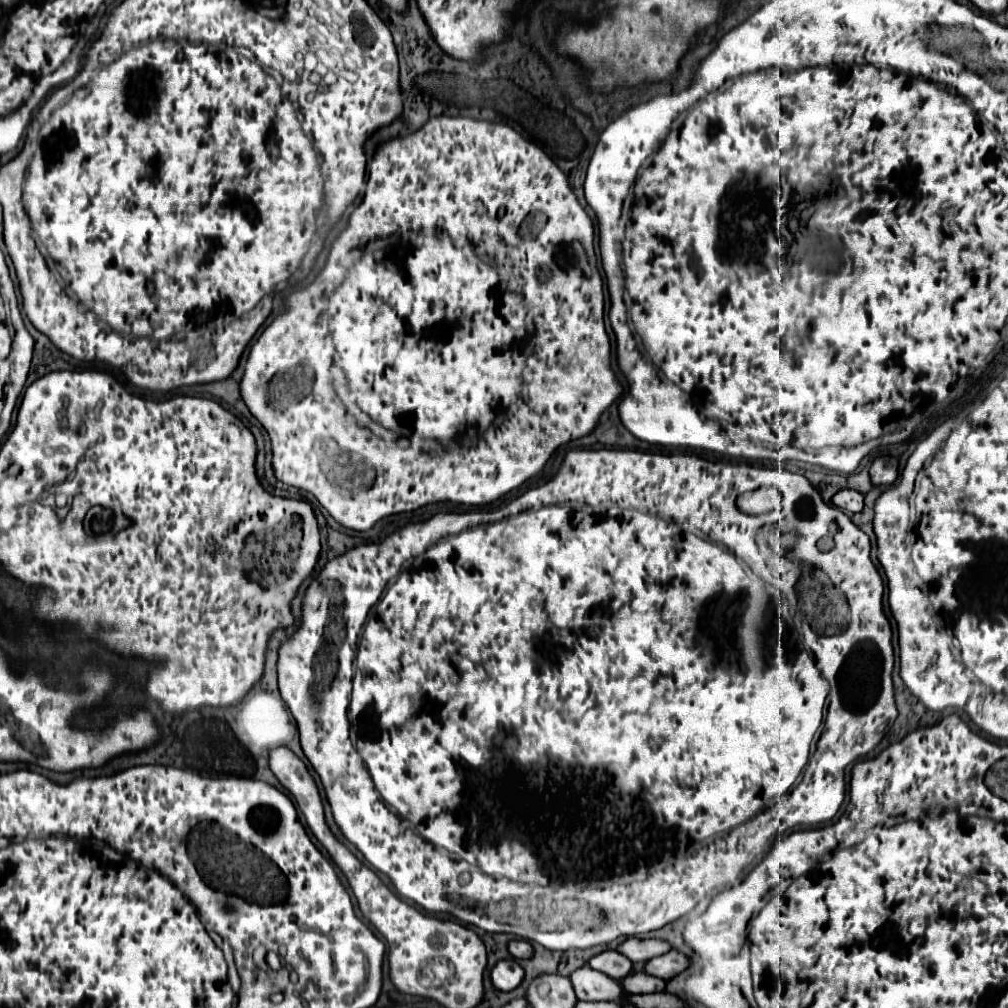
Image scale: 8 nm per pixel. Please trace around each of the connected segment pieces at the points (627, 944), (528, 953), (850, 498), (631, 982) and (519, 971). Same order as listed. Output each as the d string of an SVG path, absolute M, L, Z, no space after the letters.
M627 938L623 944L617 946L617 952L627 956L633 964L645 962L653 956L659 956L663 952L669 952L671 946L663 940L639 940L639 938Z
M511 940L509 942L509 952L511 952L513 958L531 958L533 956L533 948L525 940Z
M843 488L833 496L833 504L837 508L841 508L843 512L853 512L853 514L863 510L863 500L865 500L865 496L851 488Z
M631 972L629 976L625 976L621 980L621 986L627 994L649 994L649 992L663 992L665 980L659 980L655 976L647 976L647 974Z
M499 960L493 968L491 968L491 982L497 990L509 992L513 988L517 988L523 980L523 968L513 960Z

